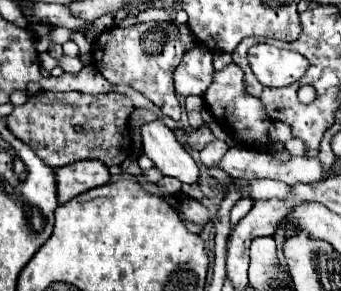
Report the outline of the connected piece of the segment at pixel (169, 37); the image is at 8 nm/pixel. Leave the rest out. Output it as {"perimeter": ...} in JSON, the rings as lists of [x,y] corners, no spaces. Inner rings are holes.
{"perimeter":[[[140,23],[126,29],[108,29],[94,41],[94,65],[110,83],[124,83],[154,101],[164,115],[180,121],[182,107],[174,93],[172,73],[188,51],[180,41],[180,29],[174,23]]]}

